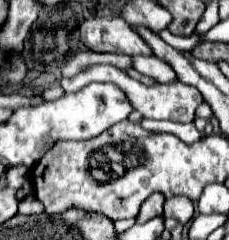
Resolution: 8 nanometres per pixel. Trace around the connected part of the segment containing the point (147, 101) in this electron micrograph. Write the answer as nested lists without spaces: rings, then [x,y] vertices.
[[[105,64],[105,66],[89,66],[85,70],[81,70],[77,76],[73,78],[61,78],[61,86],[65,92],[77,92],[83,86],[91,84],[91,82],[113,82],[117,88],[121,88],[125,92],[125,96],[129,98],[131,106],[143,116],[143,118],[151,118],[151,120],[173,120],[173,122],[193,122],[193,112],[195,108],[203,102],[201,94],[197,94],[197,88],[193,86],[185,86],[183,82],[175,80],[169,84],[155,84],[155,86],[145,86],[141,82],[137,82],[135,78],[131,78],[127,72],[123,72],[117,66]]]

